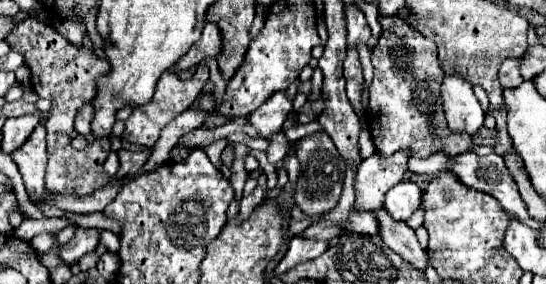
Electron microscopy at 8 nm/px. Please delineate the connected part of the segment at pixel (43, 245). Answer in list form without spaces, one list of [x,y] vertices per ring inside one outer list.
[[[42,233],[42,235],[36,235],[32,239],[32,247],[34,247],[34,251],[38,251],[38,255],[46,253],[52,245],[54,245],[54,239],[52,239],[50,233]]]

